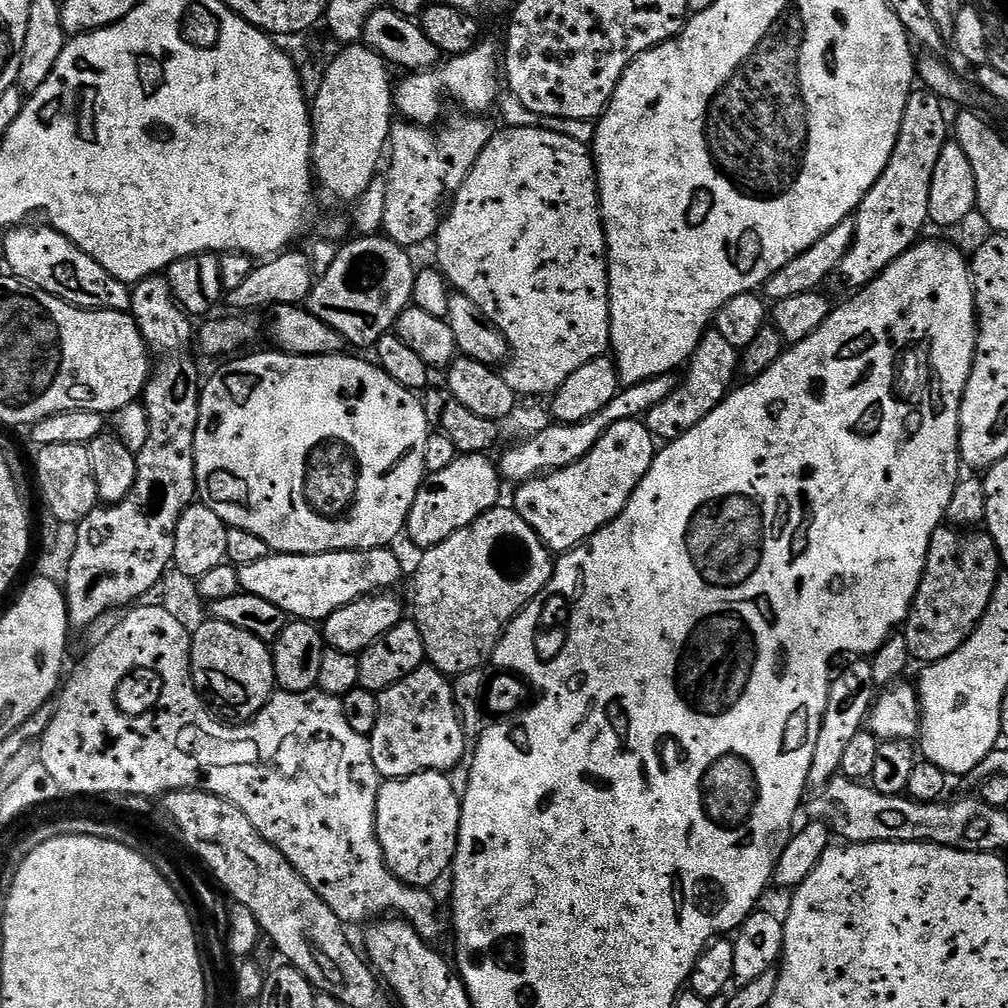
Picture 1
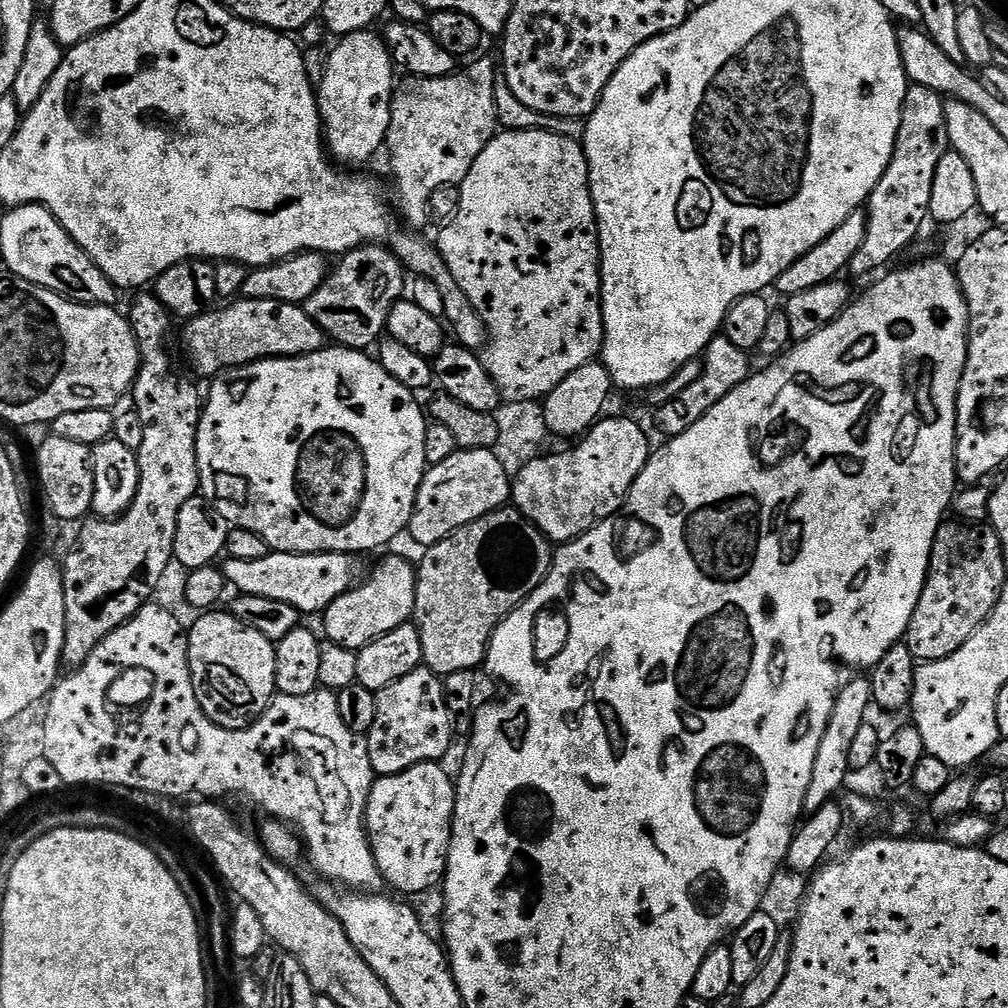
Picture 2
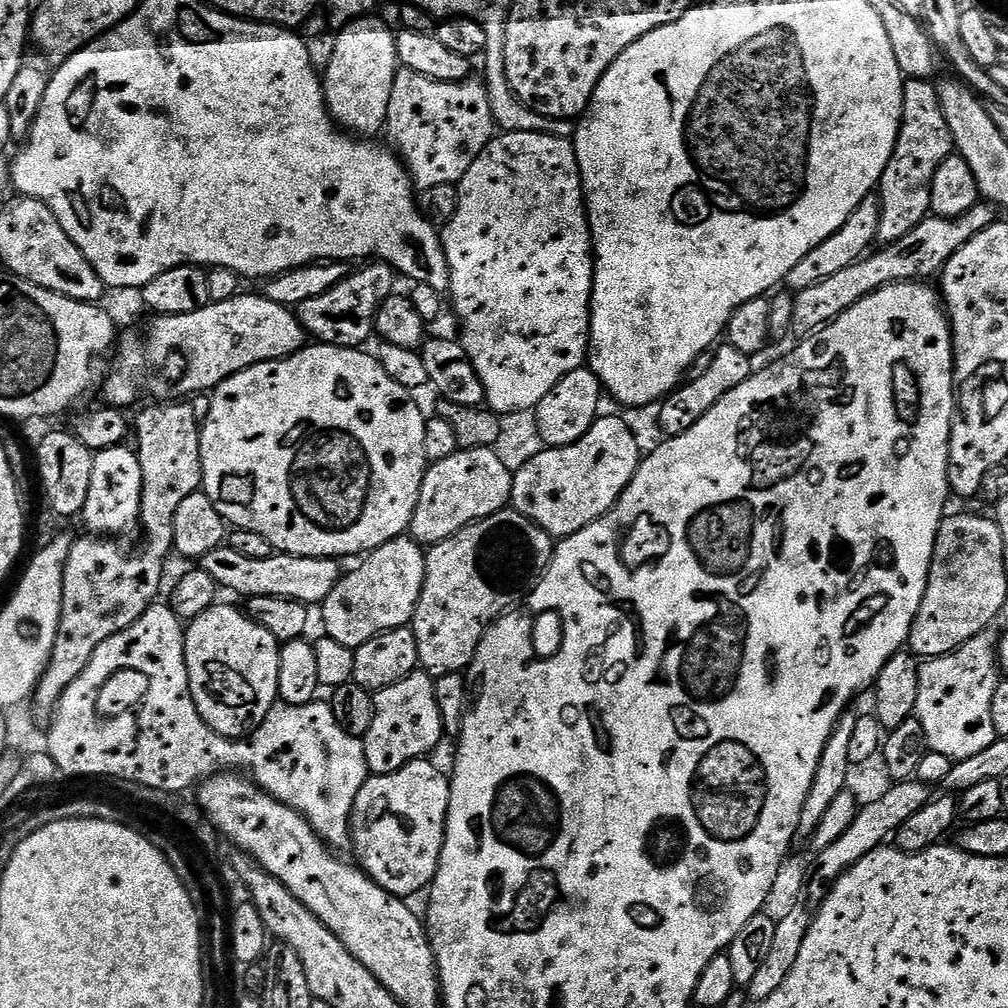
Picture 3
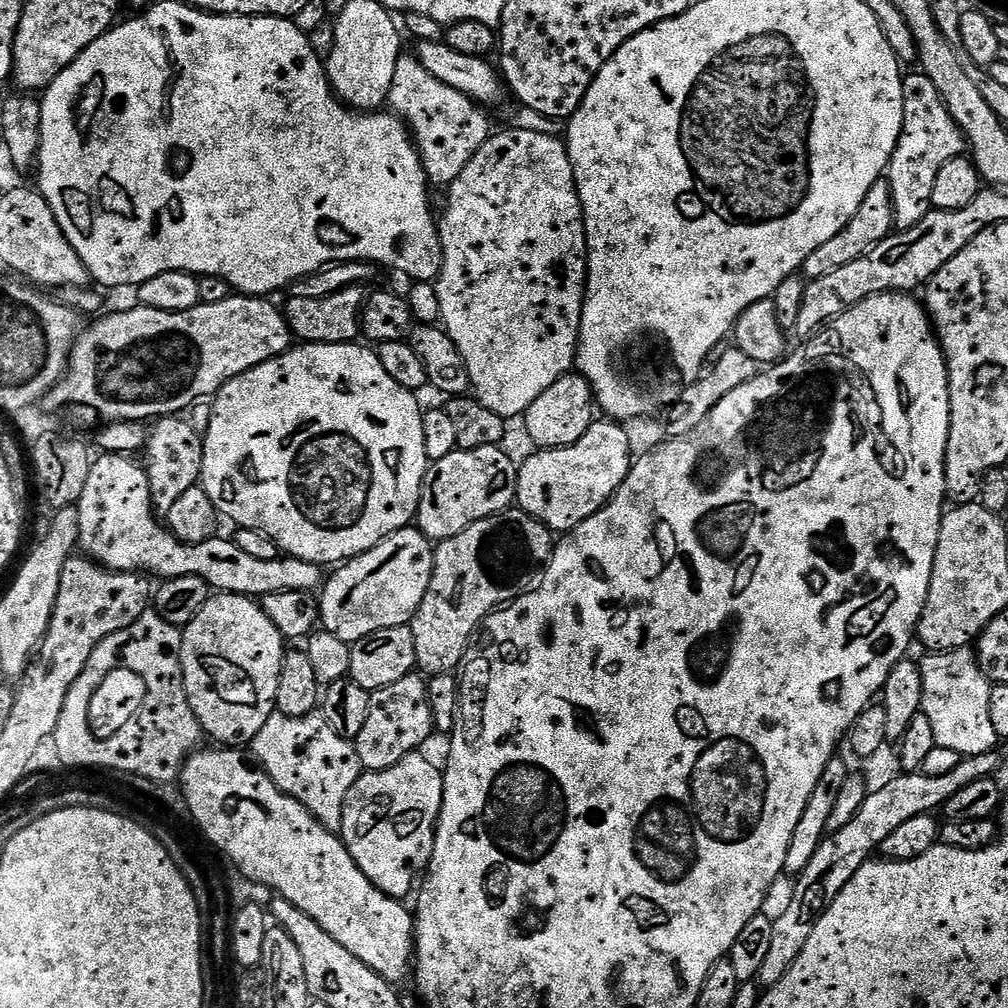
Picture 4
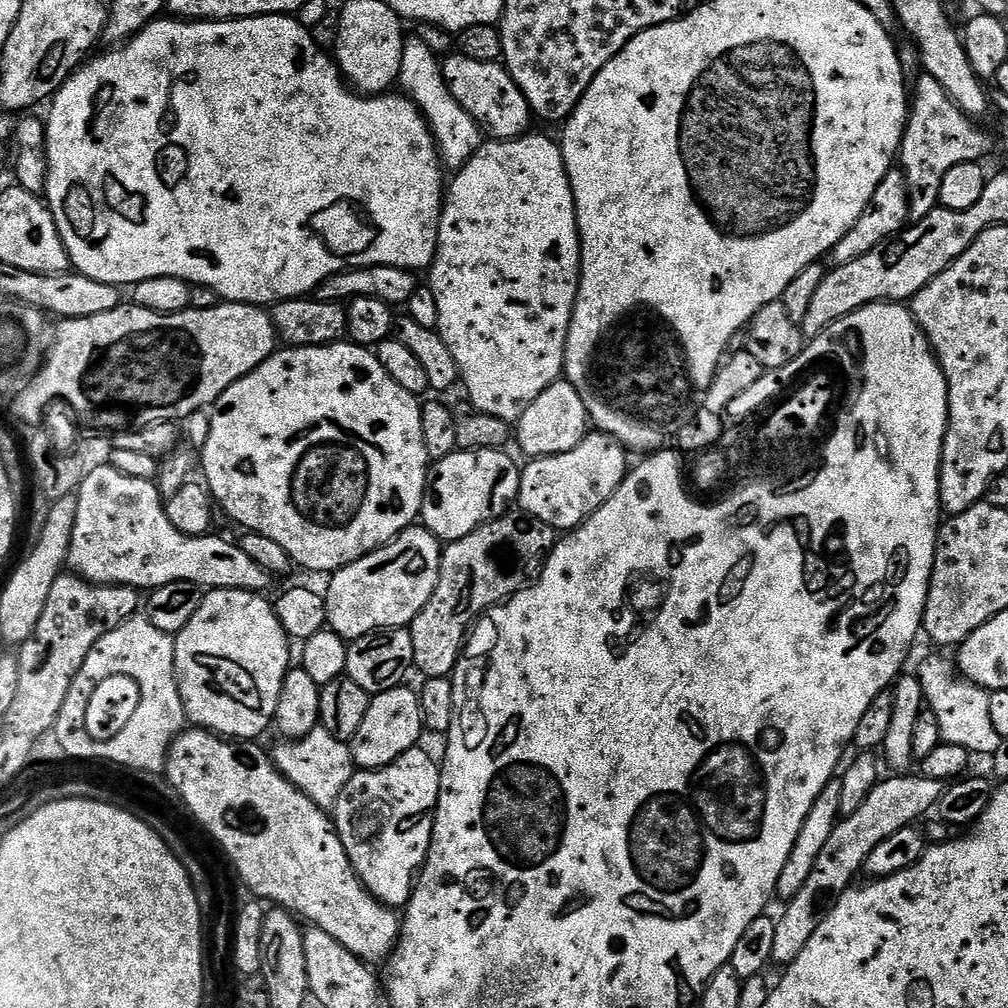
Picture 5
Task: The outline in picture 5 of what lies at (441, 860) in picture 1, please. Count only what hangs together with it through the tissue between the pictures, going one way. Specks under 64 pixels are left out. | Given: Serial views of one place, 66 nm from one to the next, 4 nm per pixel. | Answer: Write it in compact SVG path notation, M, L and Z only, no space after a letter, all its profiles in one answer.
M417 746L406 750L402 758L385 768L357 771L350 782L346 782L346 790L338 794L334 809L336 832L342 838L342 846L358 878L373 898L393 910L403 909L411 898L414 881L424 867L432 841L432 818L440 793L441 765L437 761L435 764L422 749L423 747Z

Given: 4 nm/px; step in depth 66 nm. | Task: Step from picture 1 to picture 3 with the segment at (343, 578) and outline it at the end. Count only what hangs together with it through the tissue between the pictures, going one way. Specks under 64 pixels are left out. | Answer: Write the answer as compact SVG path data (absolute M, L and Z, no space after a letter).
M221 546L210 550L202 561L206 574L210 574L221 589L229 588L241 598L250 596L277 596L300 600L309 606L323 605L342 575L341 561L326 556L285 556L273 554L270 558L245 558L238 550Z

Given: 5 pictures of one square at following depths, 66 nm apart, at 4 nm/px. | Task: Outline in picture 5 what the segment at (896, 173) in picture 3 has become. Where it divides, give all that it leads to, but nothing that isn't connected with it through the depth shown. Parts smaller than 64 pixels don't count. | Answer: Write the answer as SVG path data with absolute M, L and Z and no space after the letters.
M927 74L915 77L916 92L911 93L910 107L908 109L908 122L904 125L904 137L900 143L898 153L898 164L904 173L904 182L908 187L909 214L913 221L926 218L932 209L937 207L942 178L950 166L958 166L962 162L980 162L988 152L988 136L979 128L977 121L973 117L963 112L958 105L930 78Z

